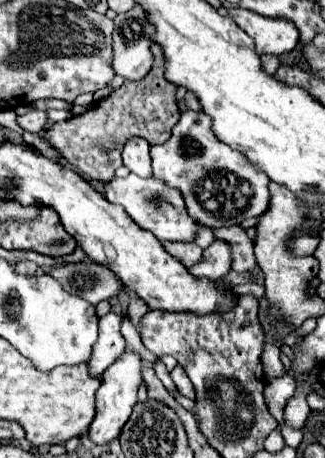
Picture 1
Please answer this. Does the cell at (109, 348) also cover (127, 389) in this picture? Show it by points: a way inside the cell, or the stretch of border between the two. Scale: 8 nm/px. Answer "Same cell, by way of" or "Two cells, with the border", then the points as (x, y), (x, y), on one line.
Two cells, with the border (101, 376), (105, 369), (108, 369), (125, 353), (126, 349)

